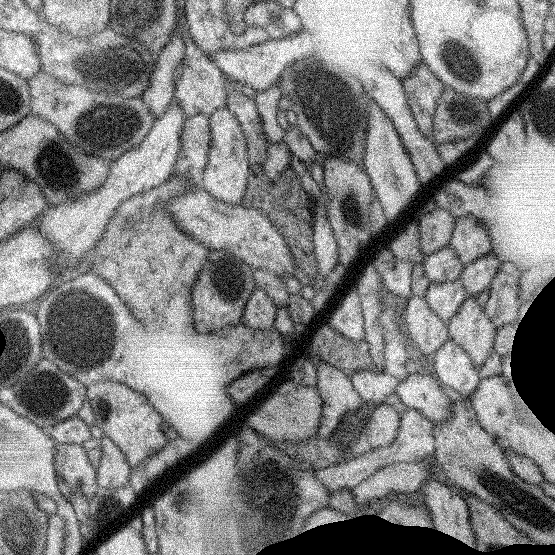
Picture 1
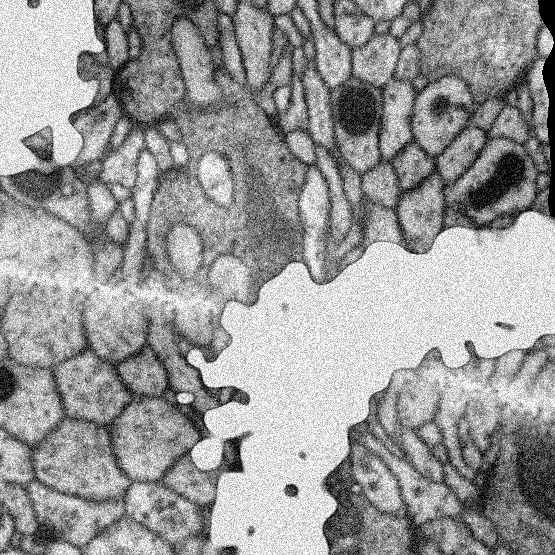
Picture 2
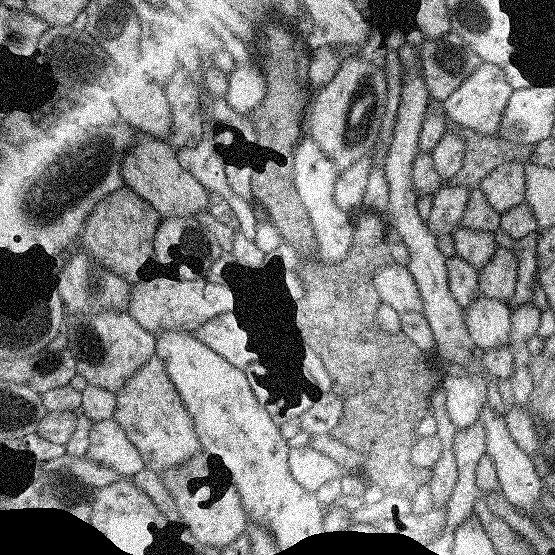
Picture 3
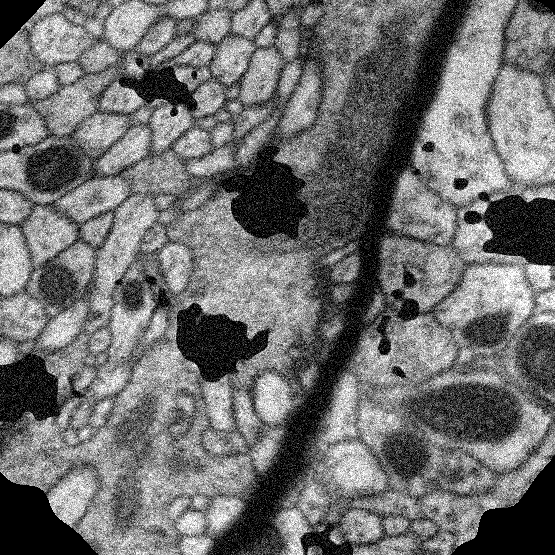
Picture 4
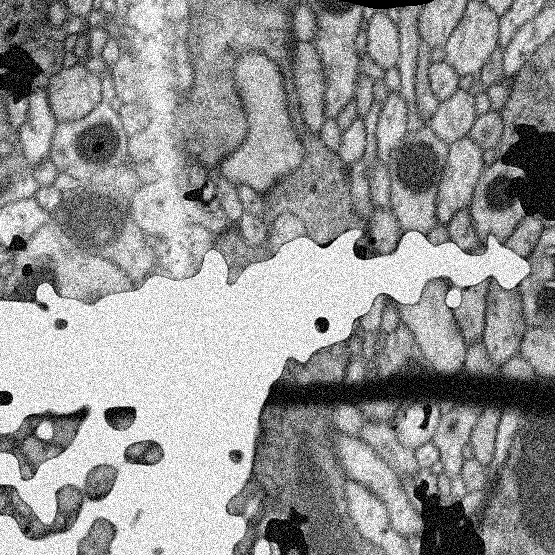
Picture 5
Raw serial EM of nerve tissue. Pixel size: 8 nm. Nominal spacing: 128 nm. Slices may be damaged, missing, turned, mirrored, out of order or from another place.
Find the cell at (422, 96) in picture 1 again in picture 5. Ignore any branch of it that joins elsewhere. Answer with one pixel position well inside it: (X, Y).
(456, 116)

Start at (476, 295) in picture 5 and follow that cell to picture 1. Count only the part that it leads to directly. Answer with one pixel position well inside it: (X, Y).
(443, 267)

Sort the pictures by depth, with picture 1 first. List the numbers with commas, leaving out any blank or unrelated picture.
1, 3, 4, 2, 5

